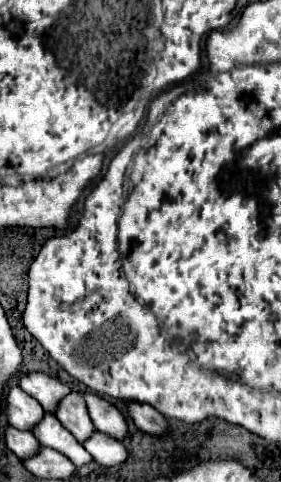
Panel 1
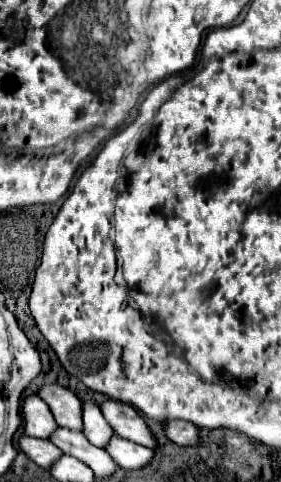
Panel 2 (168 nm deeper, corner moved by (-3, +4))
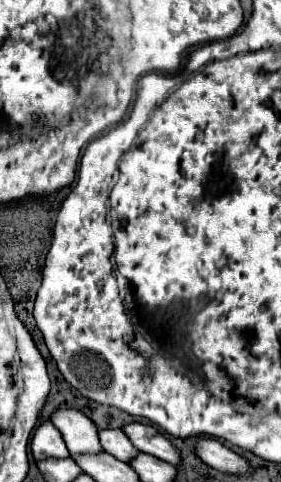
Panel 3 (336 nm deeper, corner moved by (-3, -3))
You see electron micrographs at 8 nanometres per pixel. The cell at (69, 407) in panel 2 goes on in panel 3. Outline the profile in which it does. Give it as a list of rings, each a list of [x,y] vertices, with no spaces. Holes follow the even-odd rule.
[[[57,409],[51,415],[51,423],[63,435],[67,449],[71,455],[79,453],[101,453],[101,445],[97,439],[97,427],[93,421],[77,409]]]

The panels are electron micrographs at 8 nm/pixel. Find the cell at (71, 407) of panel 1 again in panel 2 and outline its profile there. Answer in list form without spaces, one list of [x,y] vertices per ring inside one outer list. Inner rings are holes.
[[[93,402],[83,404],[83,434],[89,438],[91,444],[99,448],[105,448],[115,434],[113,428],[103,418],[99,406],[95,406]]]

